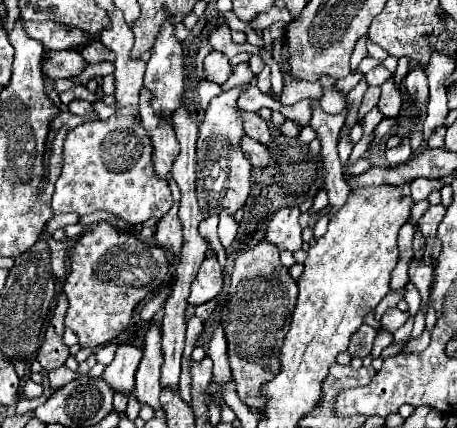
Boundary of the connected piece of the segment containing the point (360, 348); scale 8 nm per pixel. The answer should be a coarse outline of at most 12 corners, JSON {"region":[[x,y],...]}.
{"region":[[363,323],[351,337],[347,353],[359,359],[371,353],[377,331]]}

